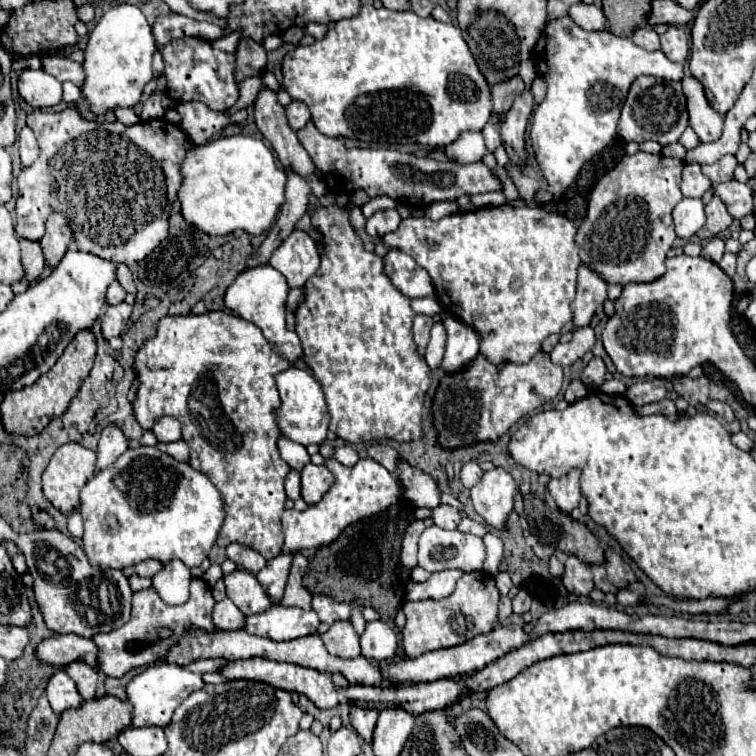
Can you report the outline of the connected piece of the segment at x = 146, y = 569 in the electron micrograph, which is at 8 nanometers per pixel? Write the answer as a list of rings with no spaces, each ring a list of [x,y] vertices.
[[[144,560],[144,562],[140,562],[140,564],[126,566],[122,572],[124,572],[126,578],[132,576],[132,574],[138,574],[138,576],[144,576],[144,578],[152,578],[160,568],[162,568],[160,562],[156,562],[156,560]]]

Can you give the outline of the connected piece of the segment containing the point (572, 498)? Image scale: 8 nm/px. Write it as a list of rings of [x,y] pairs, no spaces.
[[[574,468],[570,470],[566,476],[562,478],[554,478],[550,480],[548,484],[548,490],[556,502],[556,506],[562,510],[562,512],[572,512],[580,498],[582,498],[582,492],[580,492],[580,470]]]

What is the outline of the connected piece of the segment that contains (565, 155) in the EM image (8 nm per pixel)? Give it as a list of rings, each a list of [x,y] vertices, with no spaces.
[[[570,16],[546,22],[532,62],[548,84],[548,92],[544,102],[536,106],[530,138],[544,178],[550,184],[560,182],[564,190],[574,182],[584,162],[616,137],[620,108],[638,76],[652,74],[676,82],[684,78],[682,64],[668,60],[662,50],[642,50],[630,38],[614,36],[608,30],[586,32]]]

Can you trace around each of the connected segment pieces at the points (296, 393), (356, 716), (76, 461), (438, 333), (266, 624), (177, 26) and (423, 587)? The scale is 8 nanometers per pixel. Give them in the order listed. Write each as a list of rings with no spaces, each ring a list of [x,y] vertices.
[[[290,366],[284,372],[278,372],[276,384],[278,384],[278,392],[280,392],[280,406],[278,406],[276,422],[282,430],[282,434],[288,436],[290,440],[302,444],[302,446],[322,444],[326,440],[330,412],[328,412],[320,384],[312,378],[312,374],[308,374],[306,370],[294,368],[294,366]]]
[[[350,706],[350,722],[366,744],[372,744],[372,732],[376,728],[376,720],[378,720],[378,710]]]
[[[76,442],[60,446],[42,474],[44,496],[62,514],[80,506],[80,488],[94,476],[96,454]]]
[[[436,322],[432,326],[432,336],[430,336],[430,342],[428,342],[426,352],[424,352],[424,358],[432,370],[440,368],[444,352],[446,352],[446,330],[444,330],[442,322]]]
[[[272,606],[268,612],[260,616],[248,616],[244,630],[248,634],[268,636],[270,640],[294,640],[300,636],[316,634],[320,626],[320,618],[312,610],[302,608],[284,608]]]
[[[170,12],[168,16],[158,16],[152,32],[156,38],[156,46],[158,46],[158,50],[154,54],[154,72],[156,74],[160,74],[164,68],[164,62],[160,58],[160,48],[164,44],[168,44],[170,40],[186,38],[186,36],[200,36],[206,40],[216,40],[216,38],[222,38],[222,34],[224,34],[220,26],[214,26],[210,22],[198,22],[198,20],[192,20],[188,16],[176,14],[176,12]]]
[[[442,570],[434,572],[424,584],[408,582],[406,584],[406,600],[424,600],[424,598],[444,598],[450,596],[454,590],[454,584],[464,572],[460,570]]]

